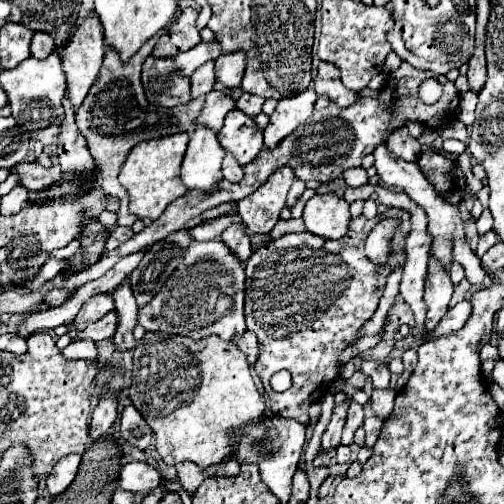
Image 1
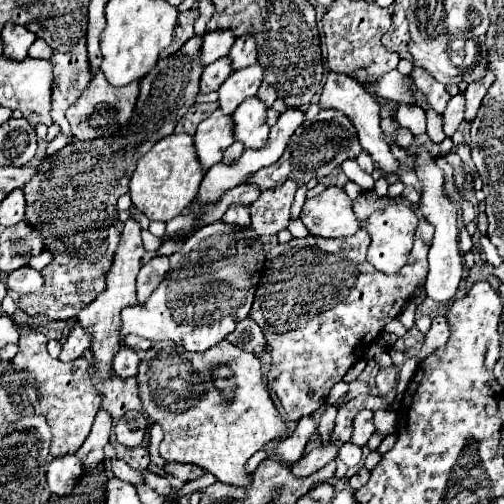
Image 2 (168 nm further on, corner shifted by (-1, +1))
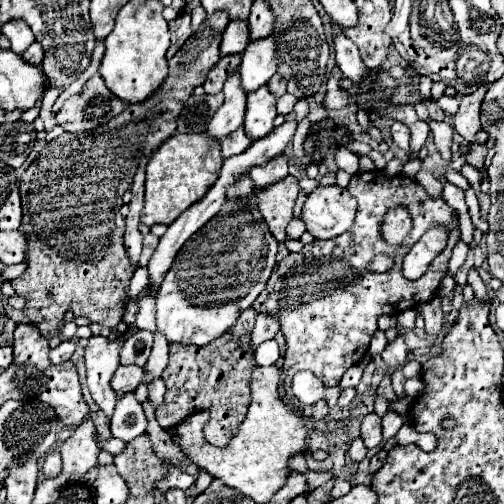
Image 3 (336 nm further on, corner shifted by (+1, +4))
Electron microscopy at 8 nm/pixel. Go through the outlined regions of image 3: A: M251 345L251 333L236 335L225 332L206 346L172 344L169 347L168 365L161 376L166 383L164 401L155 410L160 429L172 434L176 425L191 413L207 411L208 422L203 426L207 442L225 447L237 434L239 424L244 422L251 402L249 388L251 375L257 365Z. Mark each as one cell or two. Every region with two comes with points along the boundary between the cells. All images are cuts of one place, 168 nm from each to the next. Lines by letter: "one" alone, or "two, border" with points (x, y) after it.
A: one

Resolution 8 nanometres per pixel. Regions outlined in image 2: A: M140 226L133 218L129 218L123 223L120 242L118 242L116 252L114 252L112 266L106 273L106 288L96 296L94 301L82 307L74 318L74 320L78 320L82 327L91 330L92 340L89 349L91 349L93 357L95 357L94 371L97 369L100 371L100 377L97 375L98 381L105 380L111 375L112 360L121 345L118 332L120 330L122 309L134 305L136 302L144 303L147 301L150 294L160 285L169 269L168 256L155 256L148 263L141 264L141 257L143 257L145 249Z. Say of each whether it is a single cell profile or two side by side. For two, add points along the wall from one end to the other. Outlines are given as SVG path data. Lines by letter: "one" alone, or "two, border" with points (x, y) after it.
A: two, border (141, 264), (135, 280), (137, 301)

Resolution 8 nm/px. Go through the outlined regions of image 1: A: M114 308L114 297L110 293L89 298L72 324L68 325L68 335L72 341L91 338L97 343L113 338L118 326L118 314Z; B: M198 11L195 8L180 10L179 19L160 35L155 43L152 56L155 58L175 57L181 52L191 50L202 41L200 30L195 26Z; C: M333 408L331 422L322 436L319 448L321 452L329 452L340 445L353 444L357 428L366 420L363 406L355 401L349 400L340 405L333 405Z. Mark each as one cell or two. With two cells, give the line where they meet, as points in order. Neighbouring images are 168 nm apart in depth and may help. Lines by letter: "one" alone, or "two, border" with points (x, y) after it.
A: two, border (114, 309), (109, 310), (98, 320), (89, 323), (81, 330), (78, 330), (72, 322)
B: one
C: two, border (350, 400), (347, 405), (346, 419), (341, 432), (342, 444)

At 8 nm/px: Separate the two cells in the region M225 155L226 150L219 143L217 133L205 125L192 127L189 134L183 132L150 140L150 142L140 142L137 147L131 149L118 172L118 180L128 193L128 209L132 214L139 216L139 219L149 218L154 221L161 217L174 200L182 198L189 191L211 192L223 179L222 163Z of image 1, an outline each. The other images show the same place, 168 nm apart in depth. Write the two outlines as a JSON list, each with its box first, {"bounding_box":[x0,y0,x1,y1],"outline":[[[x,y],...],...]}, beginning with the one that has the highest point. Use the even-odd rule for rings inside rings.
[{"bounding_box":[180,125,226,192],"outline":[[[196,125],[189,134],[180,171],[181,181],[190,191],[211,192],[223,179],[222,163],[226,150],[212,128]]]},{"bounding_box":[118,132,190,220],"outline":[[[183,132],[150,142],[140,142],[127,155],[118,172],[118,180],[127,190],[128,209],[132,214],[139,216],[139,219],[157,220],[174,200],[182,198],[190,191],[181,181],[180,175],[189,139],[190,134]]]}]

